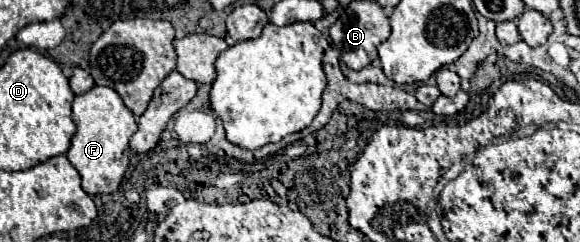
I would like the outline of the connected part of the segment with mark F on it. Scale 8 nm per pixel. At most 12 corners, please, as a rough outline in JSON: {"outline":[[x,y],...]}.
{"outline":[[113,88],[75,96],[65,156],[89,196],[115,192],[135,116]]}

